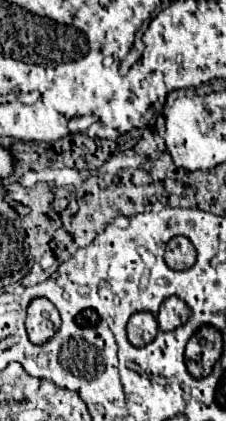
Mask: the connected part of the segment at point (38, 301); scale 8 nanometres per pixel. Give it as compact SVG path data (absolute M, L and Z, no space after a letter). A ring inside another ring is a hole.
M34 298L28 304L26 332L34 344L48 342L60 328L60 314L48 298Z

